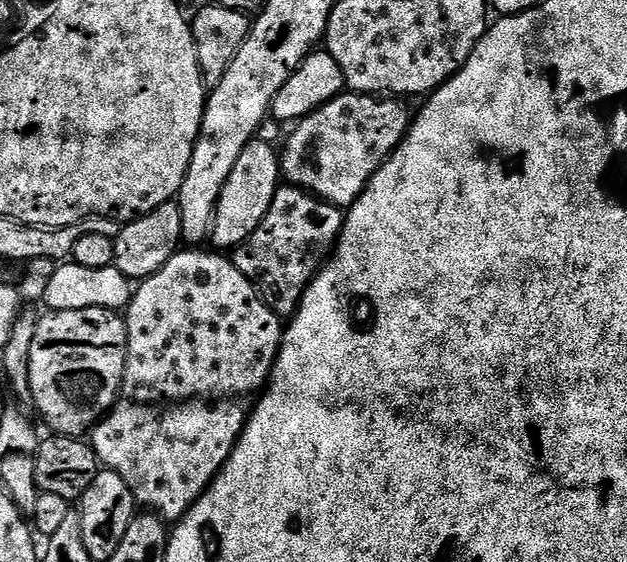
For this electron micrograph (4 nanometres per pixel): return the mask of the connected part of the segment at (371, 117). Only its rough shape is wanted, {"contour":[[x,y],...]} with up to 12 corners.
{"contour":[[351,90],[295,125],[280,171],[347,209],[408,132],[403,99]]}

